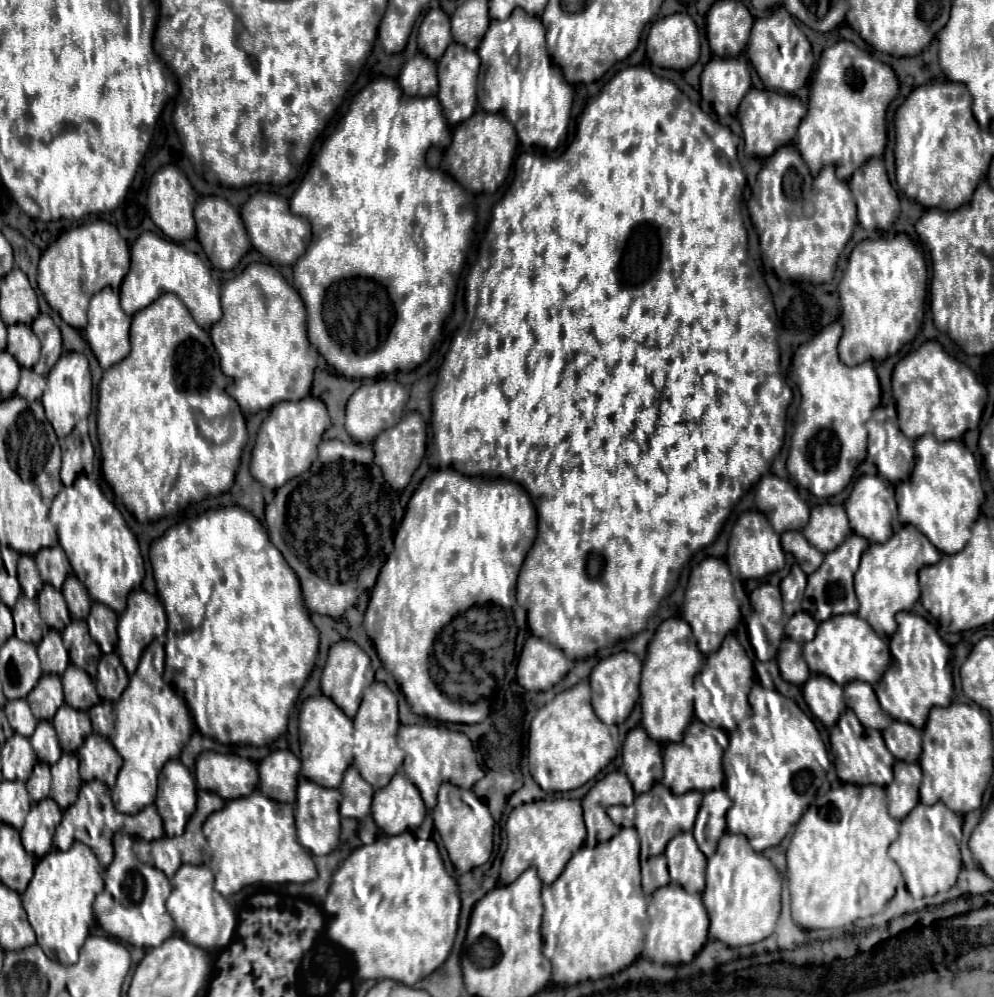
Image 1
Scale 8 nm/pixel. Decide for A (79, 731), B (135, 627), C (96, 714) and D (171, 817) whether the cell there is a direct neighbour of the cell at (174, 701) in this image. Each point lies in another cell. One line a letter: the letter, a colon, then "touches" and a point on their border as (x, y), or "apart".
A: apart
B: touches (142, 653)
C: touches (114, 719)
D: touches (158, 777)

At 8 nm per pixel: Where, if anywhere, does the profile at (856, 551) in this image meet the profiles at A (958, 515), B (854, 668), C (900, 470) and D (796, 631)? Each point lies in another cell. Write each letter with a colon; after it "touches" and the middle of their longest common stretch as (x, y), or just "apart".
A: apart
B: touches (827, 618)
C: apart
D: touches (810, 614)

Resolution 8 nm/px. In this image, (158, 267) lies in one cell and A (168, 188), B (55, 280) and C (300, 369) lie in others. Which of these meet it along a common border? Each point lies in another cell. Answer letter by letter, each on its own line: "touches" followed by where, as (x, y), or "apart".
A: touches (173, 240)
B: touches (130, 264)
C: touches (221, 307)

